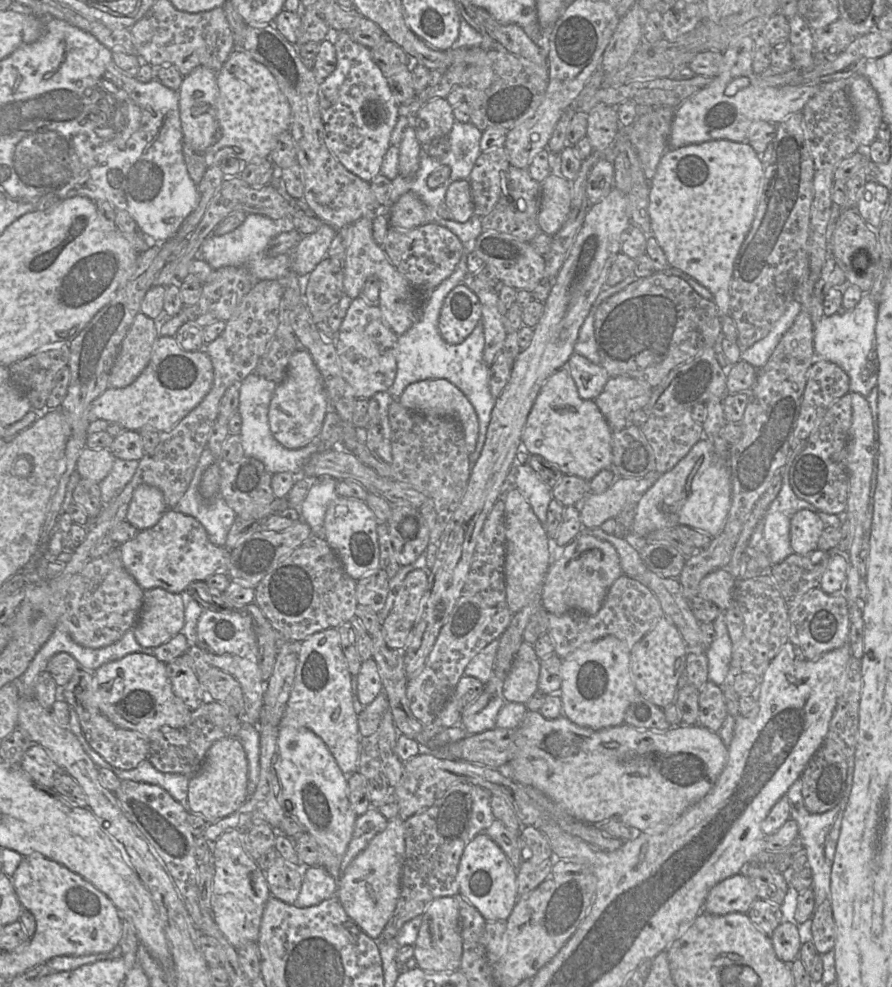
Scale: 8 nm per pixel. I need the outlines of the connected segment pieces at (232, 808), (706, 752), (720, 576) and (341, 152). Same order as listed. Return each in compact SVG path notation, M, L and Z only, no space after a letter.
M237 737L222 738L210 747L201 767L190 777L187 809L214 823L236 812L248 799L247 783L248 762L242 743Z
M527 710L522 724L516 731L516 753L505 769L501 770L506 777L512 778L521 786L532 786L554 802L560 804L576 820L584 823L594 824L598 828L608 821L617 821L630 828L637 828L640 832L648 834L660 834L674 822L687 808L701 800L713 788L721 772L723 771L728 758L728 747L726 747L719 735L699 724L688 726L672 726L666 731L653 731L638 729L628 724L593 730L581 727L571 722L563 714L556 719L546 719L539 711Z
M727 568L718 569L705 576L698 587L698 596L713 602L721 611L734 604L734 588L737 579Z
M347 31L327 36L335 47L336 68L319 85L318 99L324 139L335 158L366 182L380 173L390 137L399 117L387 77L375 64L369 48L351 39Z

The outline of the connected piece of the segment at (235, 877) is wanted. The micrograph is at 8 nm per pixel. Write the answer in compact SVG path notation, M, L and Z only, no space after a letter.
M237 829L225 831L213 843L215 874L211 897L212 915L220 931L235 948L257 942L263 910L271 896L265 872L244 849Z

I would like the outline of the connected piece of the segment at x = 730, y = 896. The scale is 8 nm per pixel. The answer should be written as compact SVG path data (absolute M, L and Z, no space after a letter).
M738 874L716 884L708 893L703 911L713 915L747 913L758 899L750 879Z

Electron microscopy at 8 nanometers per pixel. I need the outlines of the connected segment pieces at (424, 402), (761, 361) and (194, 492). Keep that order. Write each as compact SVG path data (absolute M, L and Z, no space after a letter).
M427 379L410 384L398 399L400 404L414 412L430 417L450 417L457 420L464 432L465 446L468 455L475 450L479 422L476 412L463 392L446 379Z
M793 299L769 333L751 347L742 350L740 361L751 364L756 370L761 369L767 363L784 333L794 323L800 310L801 304L796 299Z
M209 462L195 470L187 491L172 510L197 519L204 526L210 542L215 546L224 547L237 516L221 494L211 500L205 500L199 493L202 475L212 464L213 462Z

